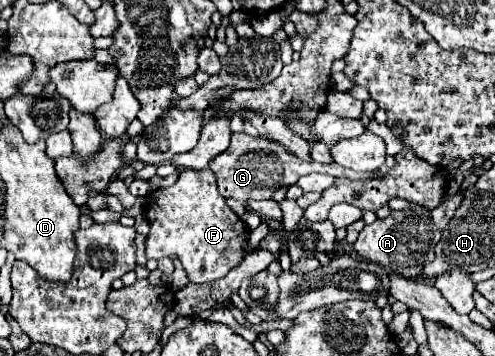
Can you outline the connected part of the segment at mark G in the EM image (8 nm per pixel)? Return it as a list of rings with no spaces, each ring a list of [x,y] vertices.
[[[234,132],[230,146],[222,156],[216,156],[210,162],[210,170],[218,178],[218,192],[224,198],[236,198],[240,202],[246,202],[250,198],[254,200],[266,200],[272,198],[272,194],[280,188],[286,188],[290,184],[296,184],[296,180],[304,174],[312,172],[328,174],[334,177],[344,177],[353,181],[364,181],[374,178],[374,172],[363,173],[344,168],[339,164],[320,164],[318,162],[304,162],[298,156],[290,154],[284,146],[278,146],[278,142],[262,138],[262,136],[248,136],[244,132]]]

